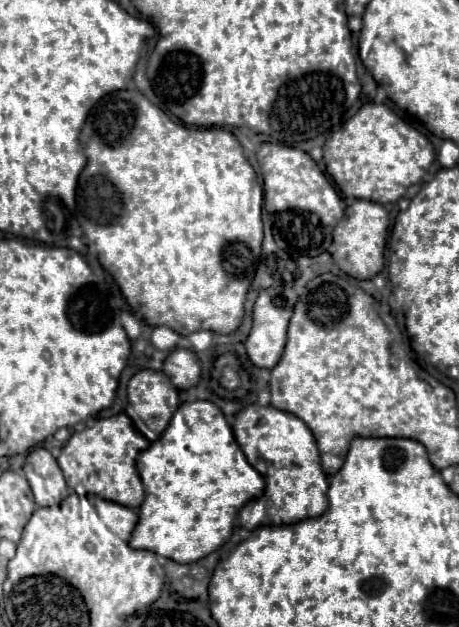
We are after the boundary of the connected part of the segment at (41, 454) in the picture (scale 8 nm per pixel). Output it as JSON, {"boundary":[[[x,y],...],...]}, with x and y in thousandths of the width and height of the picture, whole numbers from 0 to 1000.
{"boundary":[[[74,715],[57,727],[52,756],[83,807],[118,807],[148,791],[148,772],[135,759],[135,750],[100,715]]]}

